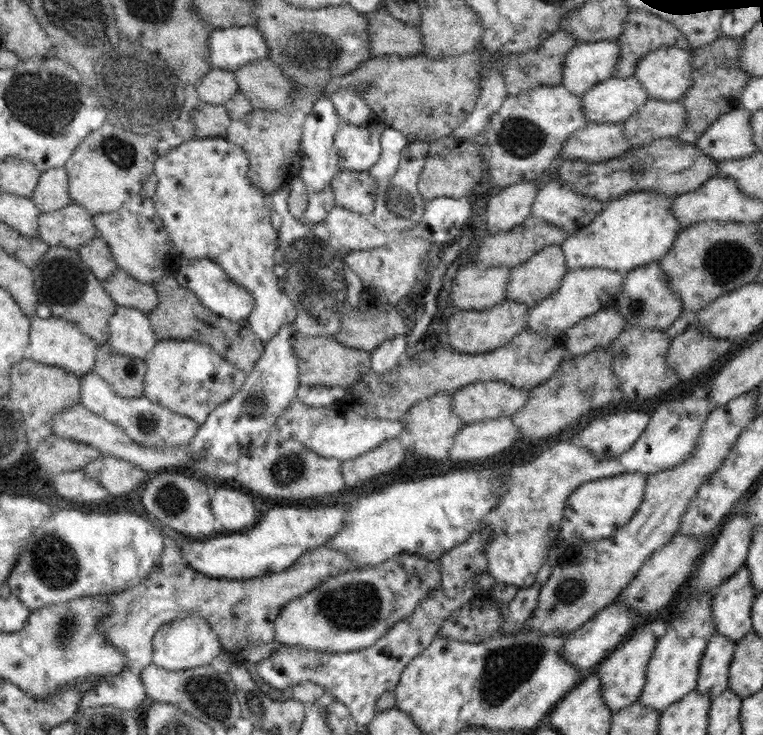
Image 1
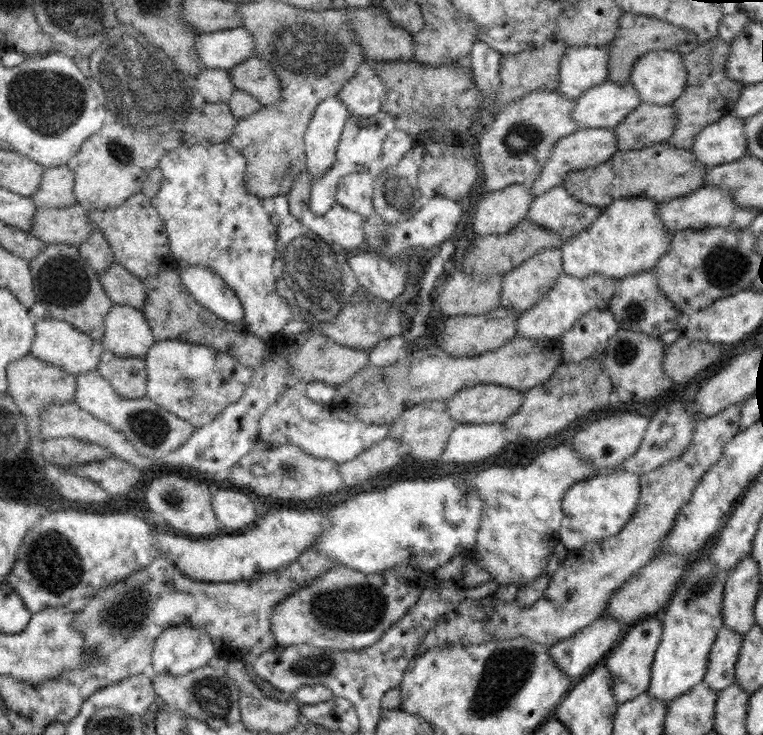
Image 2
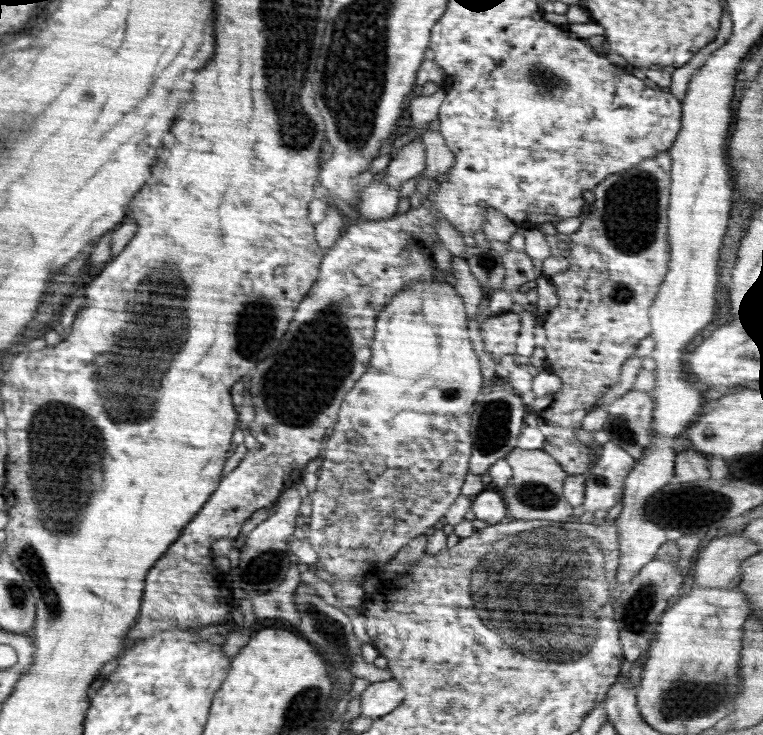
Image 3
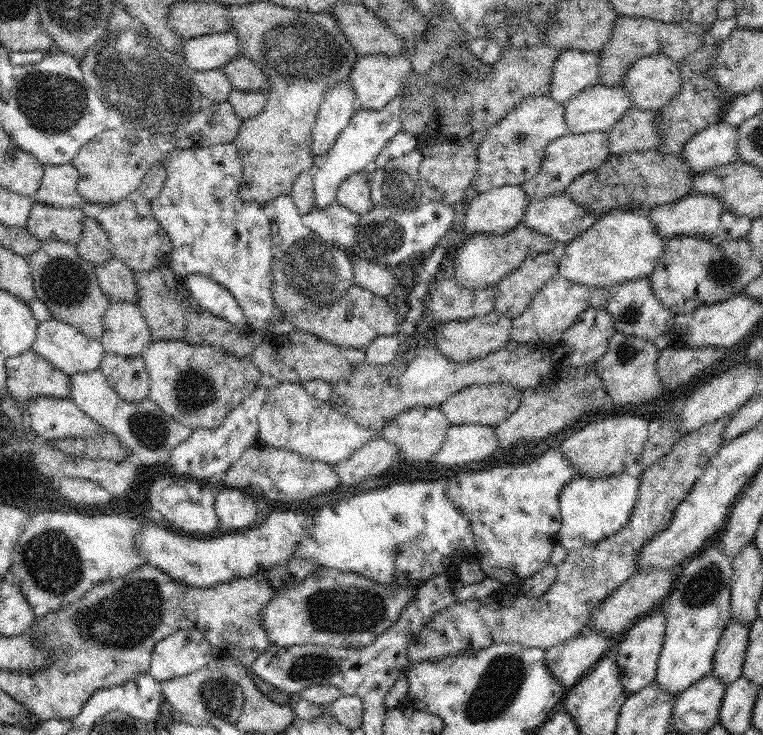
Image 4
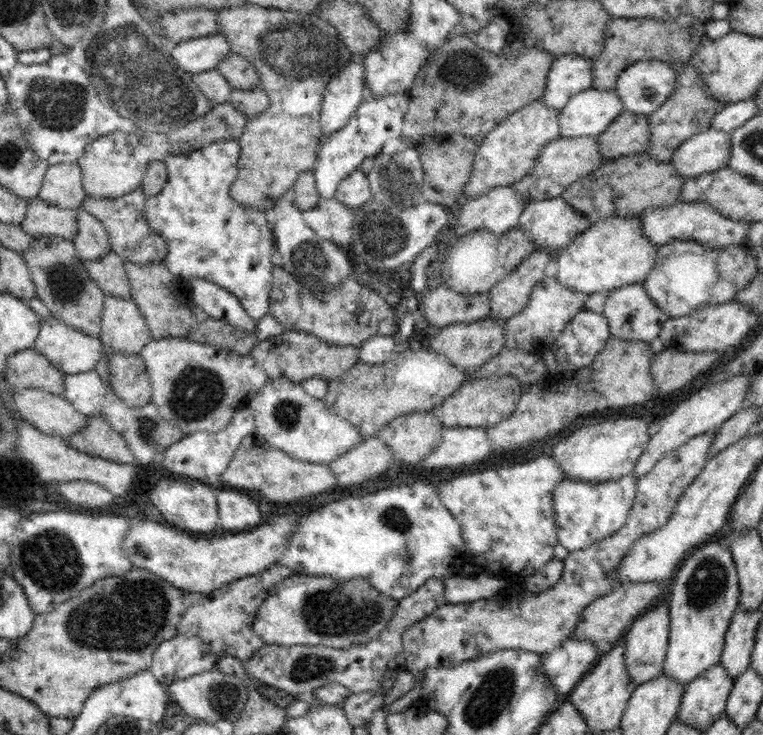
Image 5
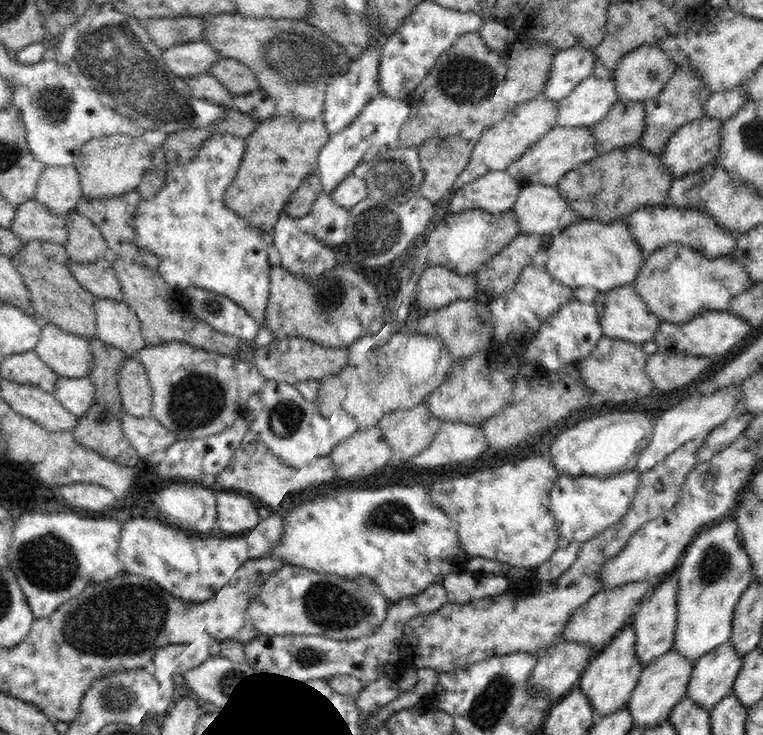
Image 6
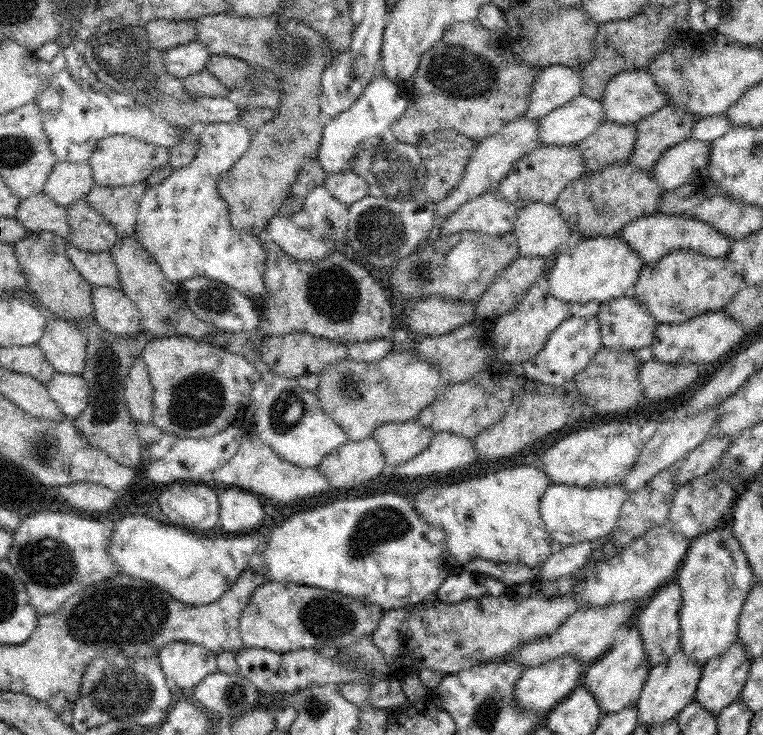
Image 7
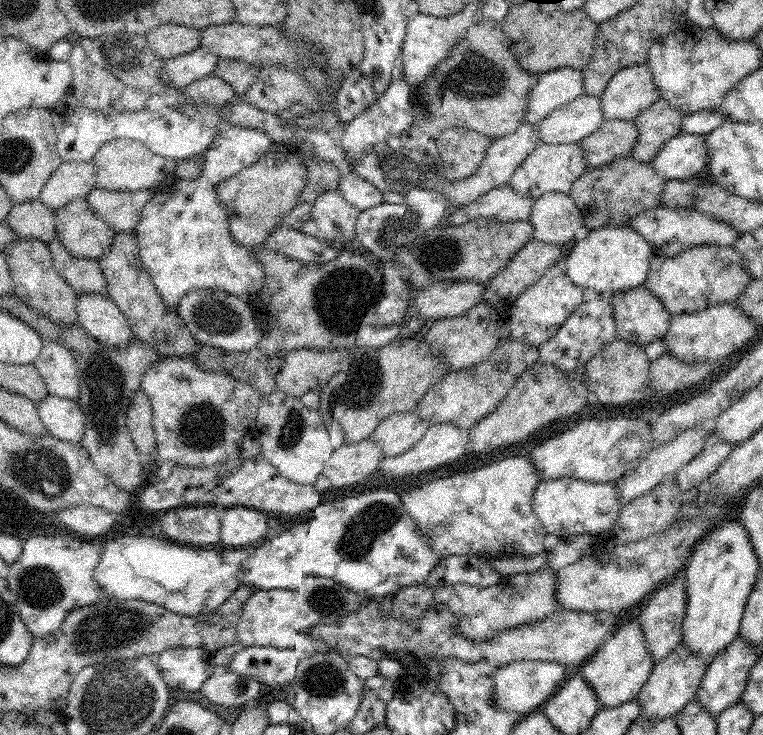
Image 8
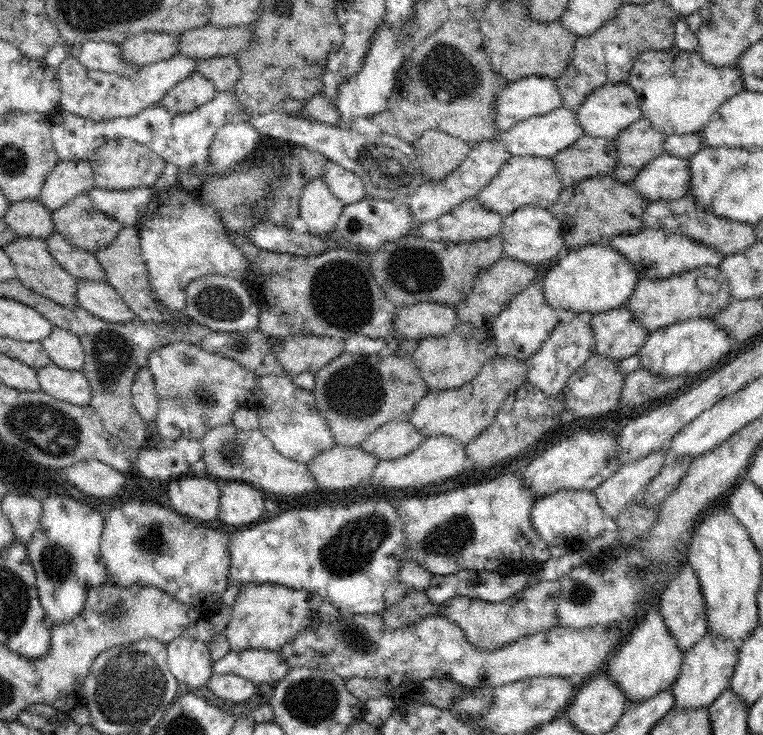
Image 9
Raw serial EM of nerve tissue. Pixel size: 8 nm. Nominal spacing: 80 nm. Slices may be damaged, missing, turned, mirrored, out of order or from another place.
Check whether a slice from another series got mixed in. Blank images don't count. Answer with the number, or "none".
3

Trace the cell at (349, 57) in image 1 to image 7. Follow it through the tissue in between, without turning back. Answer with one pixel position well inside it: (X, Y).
(257, 186)

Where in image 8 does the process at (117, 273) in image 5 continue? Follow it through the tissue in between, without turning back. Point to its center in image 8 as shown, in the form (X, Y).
(85, 276)

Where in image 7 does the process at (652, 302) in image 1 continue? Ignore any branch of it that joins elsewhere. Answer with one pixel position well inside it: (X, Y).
(625, 324)

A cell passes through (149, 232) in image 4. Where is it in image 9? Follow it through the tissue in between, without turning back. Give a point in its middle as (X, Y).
(124, 207)

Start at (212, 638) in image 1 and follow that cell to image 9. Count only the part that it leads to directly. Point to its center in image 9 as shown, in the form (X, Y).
(191, 664)

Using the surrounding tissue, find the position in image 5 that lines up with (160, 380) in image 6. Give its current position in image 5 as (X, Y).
(161, 375)

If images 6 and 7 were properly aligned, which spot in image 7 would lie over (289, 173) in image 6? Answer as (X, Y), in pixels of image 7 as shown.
(288, 166)

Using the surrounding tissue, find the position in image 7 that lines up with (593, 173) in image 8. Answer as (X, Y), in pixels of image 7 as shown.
(579, 184)

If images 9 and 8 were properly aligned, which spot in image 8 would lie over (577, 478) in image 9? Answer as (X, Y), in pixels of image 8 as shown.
(585, 470)

